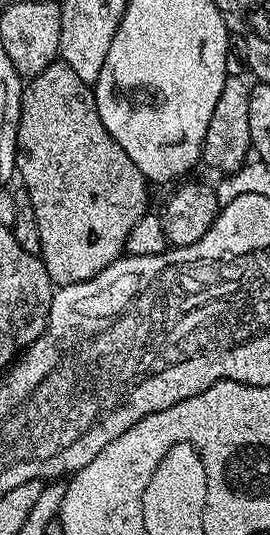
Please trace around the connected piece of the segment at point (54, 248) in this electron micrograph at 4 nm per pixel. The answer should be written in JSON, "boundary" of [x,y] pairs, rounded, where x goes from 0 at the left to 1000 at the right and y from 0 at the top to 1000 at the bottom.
{"boundary":[[[230,112],[100,148],[74,172],[74,228],[59,234],[59,314],[81,353],[126,381],[141,409],[141,441],[156,441],[148,484],[185,523],[211,536],[333,527],[463,473],[470,443],[522,406],[552,398],[556,342],[533,325],[452,284],[452,269],[393,247],[393,232],[363,217],[352,166],[304,151]]]}

